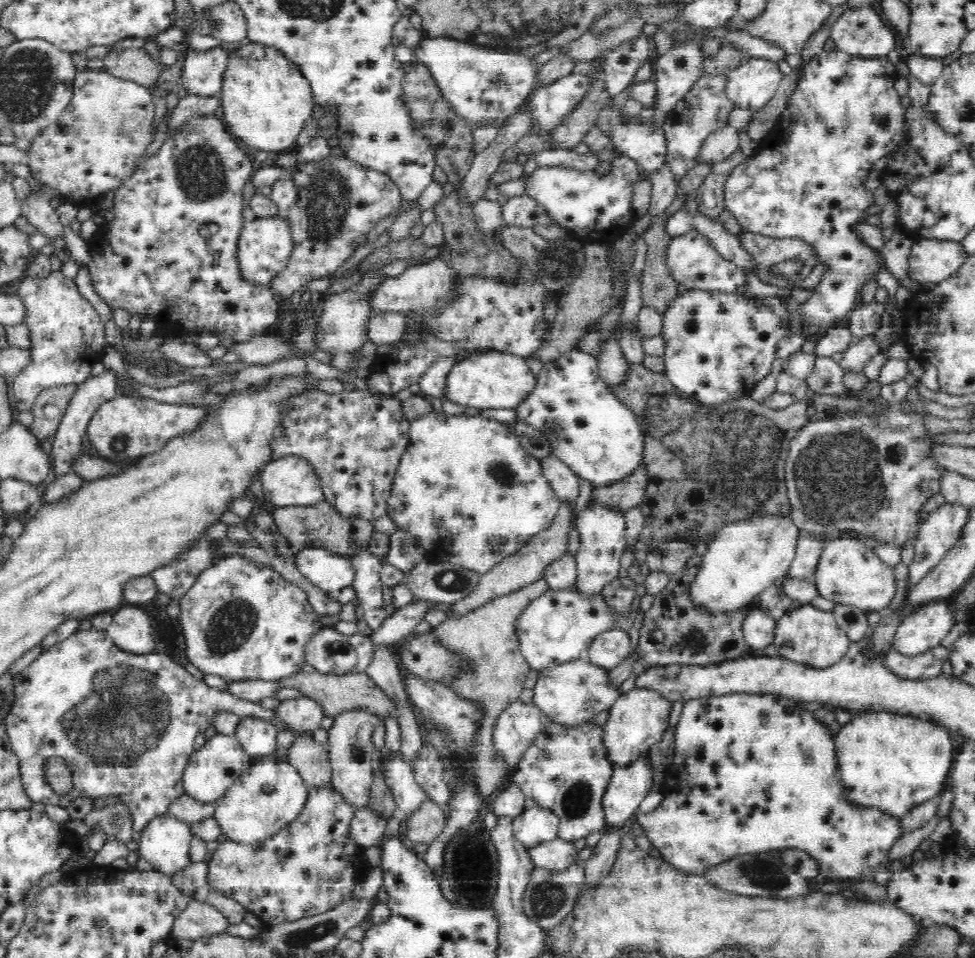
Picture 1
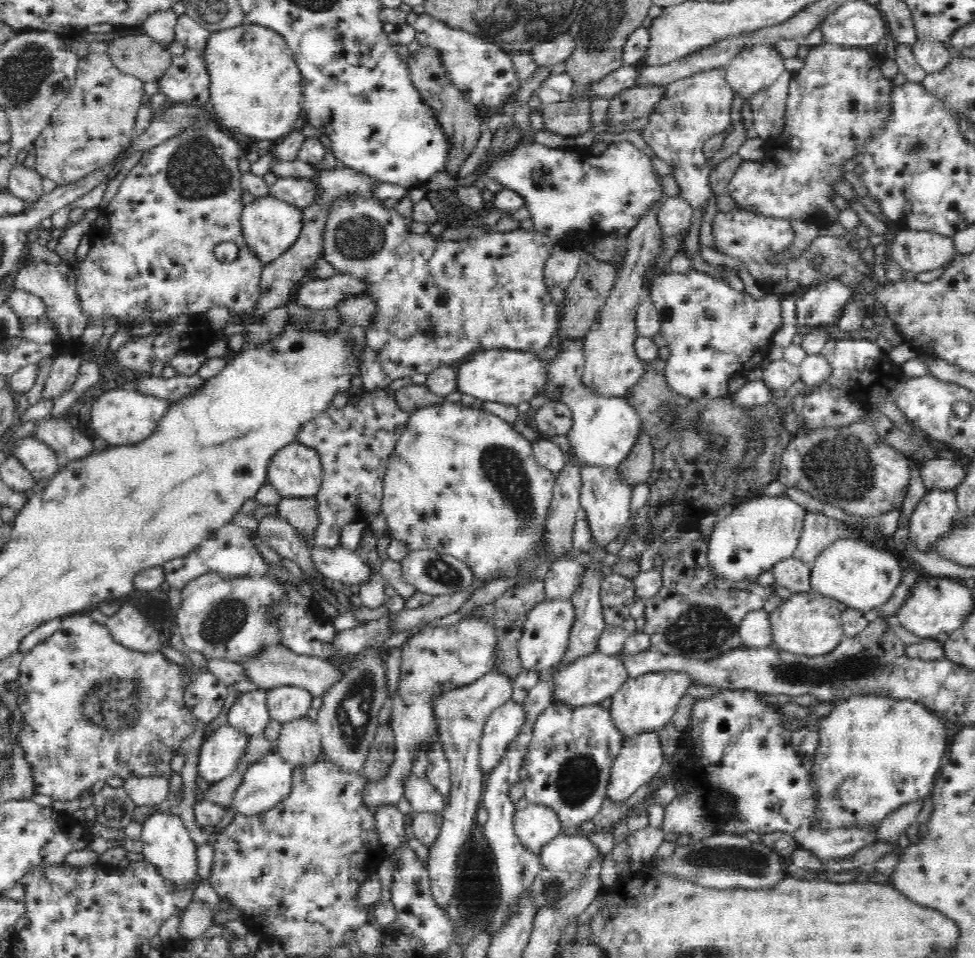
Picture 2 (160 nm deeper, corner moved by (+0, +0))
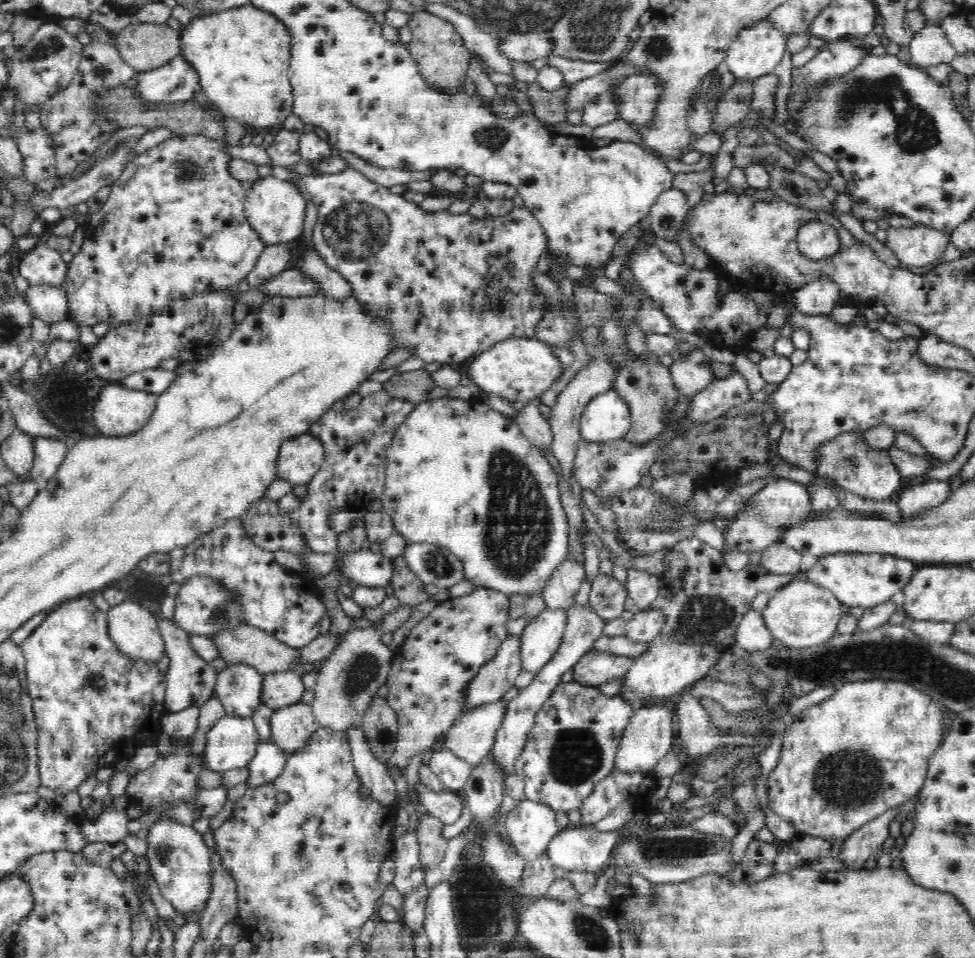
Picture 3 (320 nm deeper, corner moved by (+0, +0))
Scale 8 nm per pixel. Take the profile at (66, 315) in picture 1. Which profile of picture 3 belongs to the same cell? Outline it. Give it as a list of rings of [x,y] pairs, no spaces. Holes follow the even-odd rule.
[[[38,243],[21,257],[18,274],[30,286],[50,286],[66,294],[69,264],[64,263],[59,252]]]

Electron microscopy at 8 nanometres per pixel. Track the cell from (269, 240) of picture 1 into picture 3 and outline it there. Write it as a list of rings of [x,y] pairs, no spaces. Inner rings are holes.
[[[282,174],[260,179],[247,191],[244,201],[244,214],[248,225],[259,235],[259,240],[266,248],[285,245],[303,236],[304,218],[306,218],[306,199],[294,192],[292,185],[284,181]]]

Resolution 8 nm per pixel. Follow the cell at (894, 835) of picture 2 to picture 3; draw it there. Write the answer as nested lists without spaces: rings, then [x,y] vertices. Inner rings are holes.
[[[892,808],[865,824],[860,830],[855,830],[841,842],[841,854],[848,869],[860,870],[868,856],[880,850],[880,846],[888,840],[890,824],[898,814],[900,808]]]

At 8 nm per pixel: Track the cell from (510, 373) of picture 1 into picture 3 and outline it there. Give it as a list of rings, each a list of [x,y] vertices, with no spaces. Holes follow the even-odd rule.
[[[513,338],[491,346],[474,356],[469,364],[467,375],[481,393],[496,394],[500,398],[515,403],[525,403],[537,398],[557,380],[563,365],[552,354],[550,346],[536,340]]]

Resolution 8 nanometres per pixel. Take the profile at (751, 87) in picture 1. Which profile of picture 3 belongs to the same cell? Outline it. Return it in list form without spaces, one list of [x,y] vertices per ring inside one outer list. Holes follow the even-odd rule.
[[[762,19],[752,28],[743,30],[730,45],[730,50],[726,52],[726,68],[735,80],[742,81],[742,84],[752,84],[758,78],[774,73],[774,68],[782,62],[786,50],[786,36],[770,27],[766,19]]]

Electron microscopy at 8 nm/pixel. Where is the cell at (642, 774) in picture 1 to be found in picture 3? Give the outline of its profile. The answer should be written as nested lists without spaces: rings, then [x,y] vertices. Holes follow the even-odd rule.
[[[648,709],[635,712],[617,750],[614,772],[623,777],[645,777],[654,771],[660,760],[672,749],[671,715],[666,709]]]

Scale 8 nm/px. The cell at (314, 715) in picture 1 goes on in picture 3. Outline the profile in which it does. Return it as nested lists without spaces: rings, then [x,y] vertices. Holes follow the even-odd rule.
[[[276,673],[264,677],[261,699],[264,705],[277,711],[302,703],[306,688],[296,673]]]

